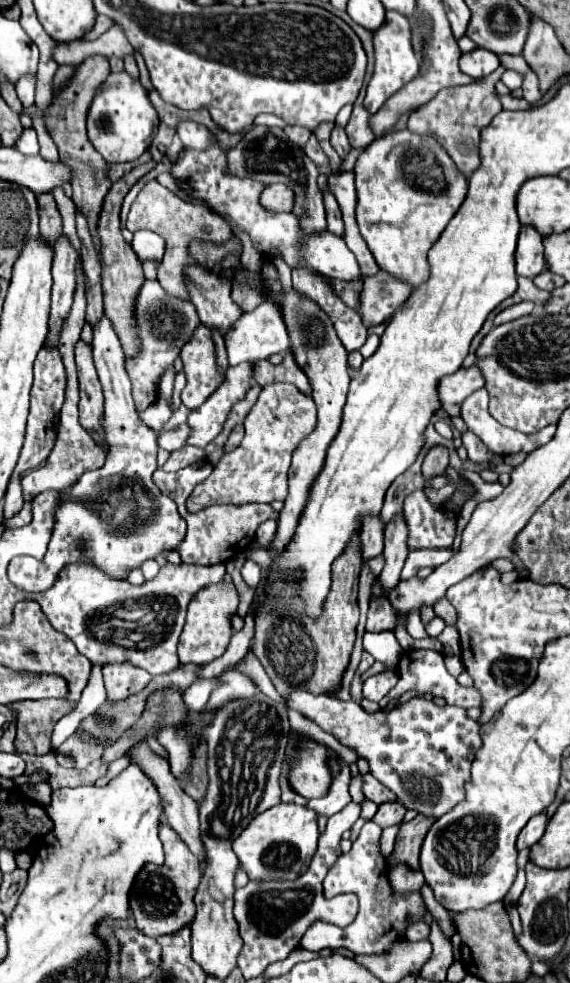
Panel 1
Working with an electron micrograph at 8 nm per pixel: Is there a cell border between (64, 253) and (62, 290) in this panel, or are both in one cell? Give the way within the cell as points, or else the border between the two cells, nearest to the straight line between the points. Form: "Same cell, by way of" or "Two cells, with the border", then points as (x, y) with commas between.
Same cell, by way of (57, 272)

